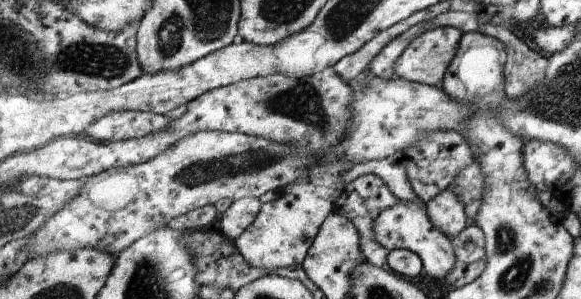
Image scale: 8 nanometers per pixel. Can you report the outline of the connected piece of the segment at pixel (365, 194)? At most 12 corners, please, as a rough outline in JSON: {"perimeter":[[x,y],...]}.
{"perimeter":[[382,177],[346,184],[335,212],[361,235],[365,259],[386,265],[390,249],[376,239],[376,220],[399,200]]}

